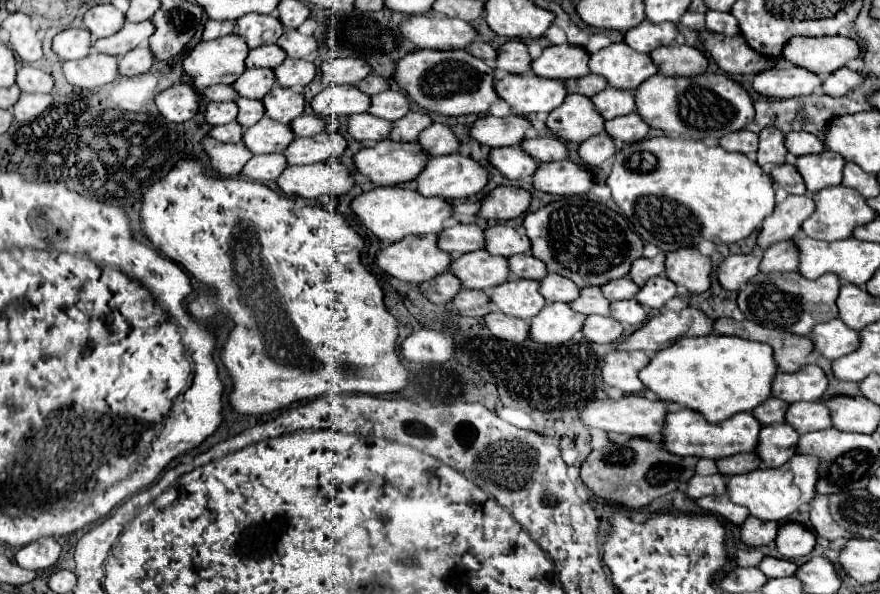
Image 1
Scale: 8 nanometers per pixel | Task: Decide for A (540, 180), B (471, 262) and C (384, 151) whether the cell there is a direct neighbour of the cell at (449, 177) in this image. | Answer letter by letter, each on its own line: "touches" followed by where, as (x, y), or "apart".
A: apart
B: apart
C: touches (421, 170)

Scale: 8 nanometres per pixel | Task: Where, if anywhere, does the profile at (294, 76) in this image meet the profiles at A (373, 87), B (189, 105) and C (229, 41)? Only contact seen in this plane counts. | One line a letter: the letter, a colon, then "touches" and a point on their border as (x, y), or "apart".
A: apart
B: apart
C: apart

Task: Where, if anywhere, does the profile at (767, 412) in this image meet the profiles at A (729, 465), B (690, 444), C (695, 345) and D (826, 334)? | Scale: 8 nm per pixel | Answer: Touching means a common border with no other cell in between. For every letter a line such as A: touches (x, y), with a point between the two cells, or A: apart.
A: apart
B: touches (756, 419)
C: touches (762, 403)
D: apart

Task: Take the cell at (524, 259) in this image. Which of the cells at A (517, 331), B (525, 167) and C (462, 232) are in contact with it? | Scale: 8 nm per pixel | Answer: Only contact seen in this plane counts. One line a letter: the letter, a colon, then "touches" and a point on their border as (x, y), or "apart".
A: apart
B: apart
C: apart

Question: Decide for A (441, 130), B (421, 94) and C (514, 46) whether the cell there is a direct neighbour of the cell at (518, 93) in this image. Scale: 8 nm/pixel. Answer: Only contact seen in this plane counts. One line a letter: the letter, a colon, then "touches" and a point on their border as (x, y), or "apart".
A: apart
B: touches (495, 90)
C: touches (519, 74)

